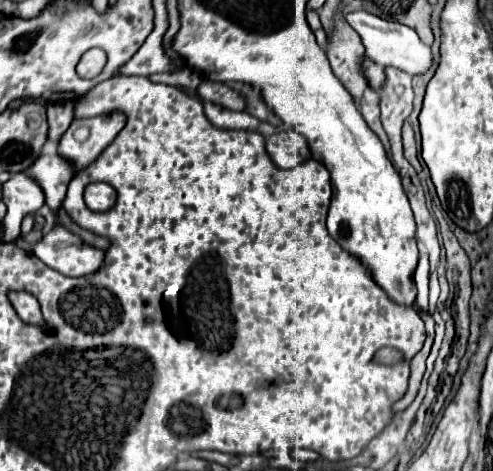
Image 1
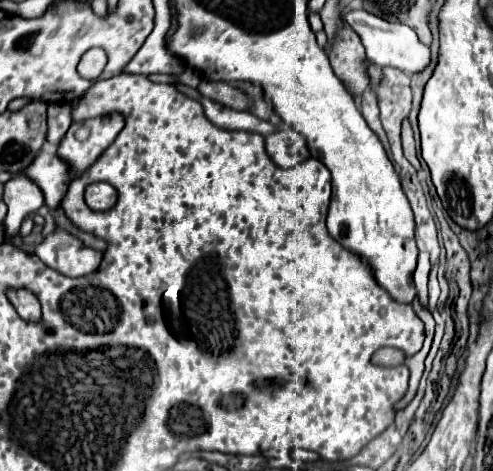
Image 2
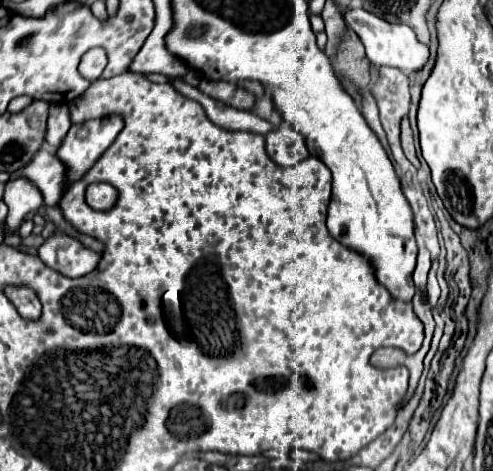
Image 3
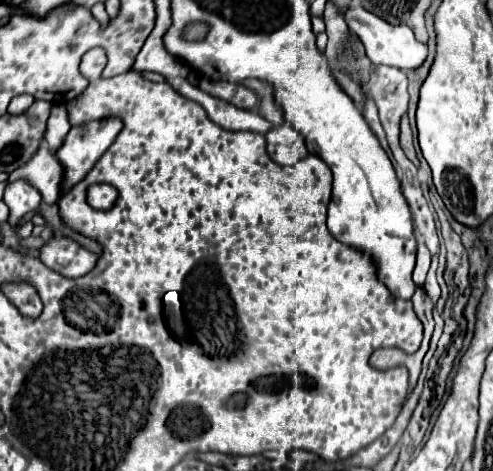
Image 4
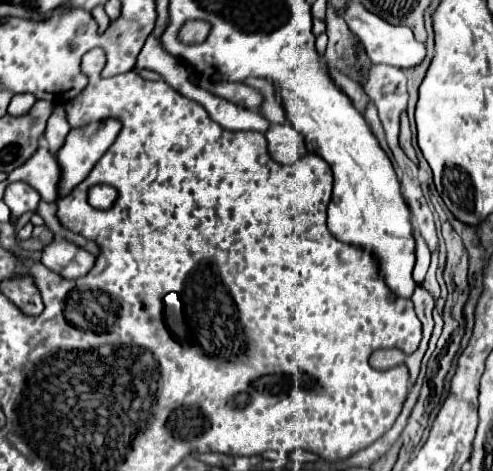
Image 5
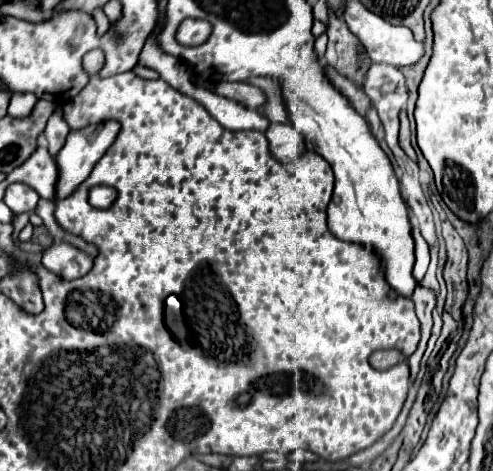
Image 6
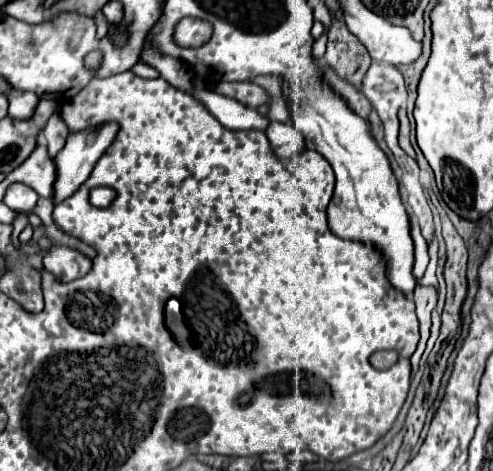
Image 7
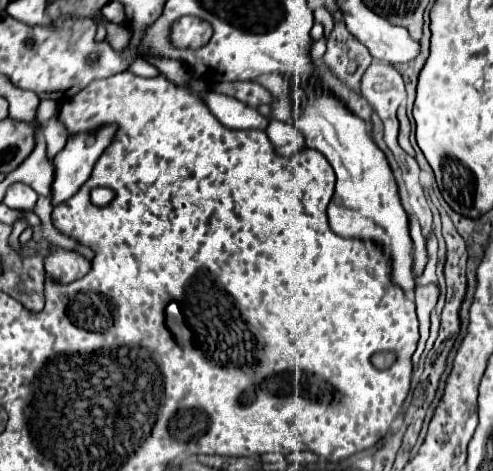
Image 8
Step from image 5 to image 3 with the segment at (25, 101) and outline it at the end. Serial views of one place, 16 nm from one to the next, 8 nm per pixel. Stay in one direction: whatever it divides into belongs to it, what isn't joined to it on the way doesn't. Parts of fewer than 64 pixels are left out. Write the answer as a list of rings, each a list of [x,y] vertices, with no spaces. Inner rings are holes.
[[[16,96],[16,98],[12,98],[12,102],[10,102],[10,106],[8,106],[8,112],[12,112],[12,114],[18,114],[18,112],[22,112],[24,108],[28,108],[28,104],[32,104],[34,100],[30,98],[30,96]]]

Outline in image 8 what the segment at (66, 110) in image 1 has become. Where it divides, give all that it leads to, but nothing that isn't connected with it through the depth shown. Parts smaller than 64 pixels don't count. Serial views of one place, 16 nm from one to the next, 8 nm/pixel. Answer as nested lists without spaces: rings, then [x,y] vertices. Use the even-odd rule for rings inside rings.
[[[56,116],[46,124],[46,128],[44,128],[44,138],[46,138],[46,142],[48,142],[48,150],[46,150],[48,160],[54,160],[54,156],[56,156],[56,154],[66,146],[66,142],[68,142],[66,128],[56,120]]]

